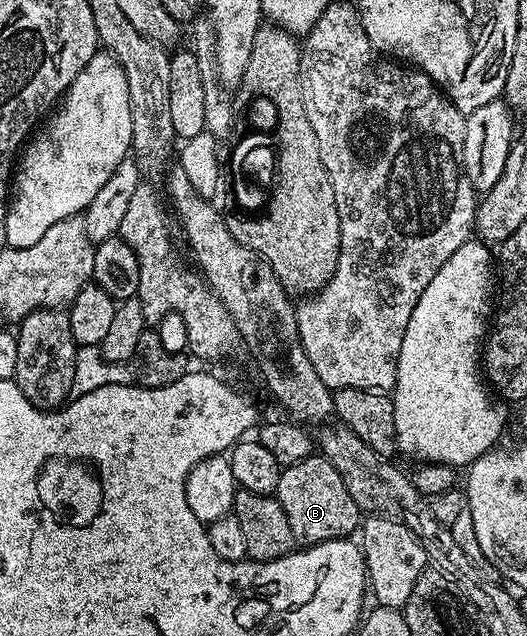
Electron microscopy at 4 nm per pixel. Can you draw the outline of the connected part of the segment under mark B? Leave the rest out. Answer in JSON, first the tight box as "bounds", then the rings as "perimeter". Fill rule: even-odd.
{"bounds":[275,455,363,546],"perimeter":[[[320,455],[284,466],[275,496],[287,515],[287,523],[291,523],[294,542],[302,546],[318,545],[340,537],[352,538],[363,520],[363,511],[355,499],[351,499],[347,483],[343,483],[339,471],[335,471],[332,463]]]}

